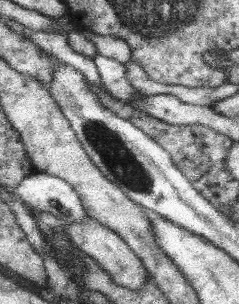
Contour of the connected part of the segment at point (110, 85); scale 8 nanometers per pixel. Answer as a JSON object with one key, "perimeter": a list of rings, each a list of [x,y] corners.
{"perimeter":[[[101,54],[96,55],[94,62],[99,70],[100,81],[102,81],[104,89],[115,99],[131,106],[134,97],[140,93],[130,84],[129,80],[121,75],[123,72],[122,65]]]}

